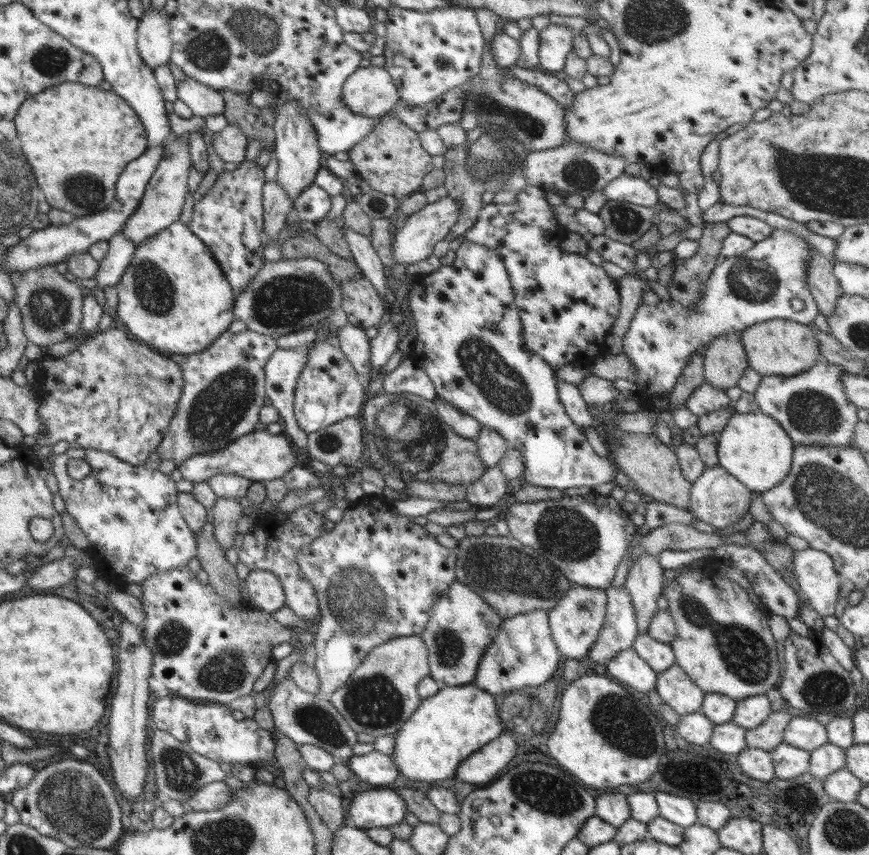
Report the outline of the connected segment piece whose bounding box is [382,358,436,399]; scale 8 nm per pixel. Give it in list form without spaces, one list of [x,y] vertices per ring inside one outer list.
[[[409,358],[403,359],[401,364],[387,378],[384,378],[382,386],[383,391],[389,394],[406,392],[422,395],[428,399],[436,398],[432,382],[429,382],[424,371],[413,366]]]

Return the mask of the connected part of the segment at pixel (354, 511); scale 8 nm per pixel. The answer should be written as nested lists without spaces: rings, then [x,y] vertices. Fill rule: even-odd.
[[[372,492],[344,510],[342,519],[335,522],[332,530],[324,531],[300,548],[297,561],[304,578],[314,587],[320,607],[318,632],[312,644],[316,649],[314,670],[320,679],[316,695],[324,698],[350,680],[372,648],[396,637],[420,634],[430,618],[432,605],[456,579],[455,550],[440,545],[424,526],[397,513],[383,494]]]

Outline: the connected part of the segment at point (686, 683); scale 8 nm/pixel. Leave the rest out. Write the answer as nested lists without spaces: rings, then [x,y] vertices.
[[[676,664],[657,673],[655,689],[678,715],[701,712],[705,692]]]

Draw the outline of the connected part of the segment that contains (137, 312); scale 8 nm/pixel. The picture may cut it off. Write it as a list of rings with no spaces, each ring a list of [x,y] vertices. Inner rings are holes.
[[[179,220],[135,246],[135,253],[119,283],[116,310],[136,340],[168,355],[200,353],[218,339],[235,320],[235,290],[222,274],[211,250]]]

